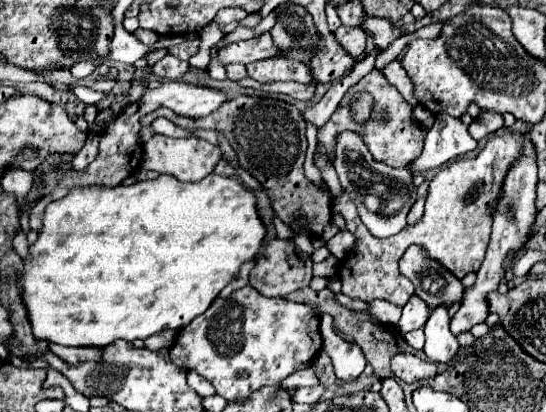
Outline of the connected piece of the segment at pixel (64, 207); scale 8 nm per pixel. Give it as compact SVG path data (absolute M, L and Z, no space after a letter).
M213 173L197 183L183 183L171 175L159 175L153 181L137 181L133 185L81 187L81 189L73 189L67 197L47 205L43 213L43 227L39 231L39 239L33 245L29 245L29 253L23 259L25 273L21 273L21 277L17 279L17 287L21 293L21 301L27 309L27 317L29 317L35 339L69 345L69 347L101 349L101 347L111 345L117 339L125 339L125 341L147 339L149 335L155 335L159 331L165 331L165 329L179 331L185 325L189 325L197 315L205 313L205 309L221 293L221 289L237 277L239 267L257 255L257 251L261 249L263 237L265 237L265 225L261 223L257 215L255 197L241 181L233 177L221 177Z

